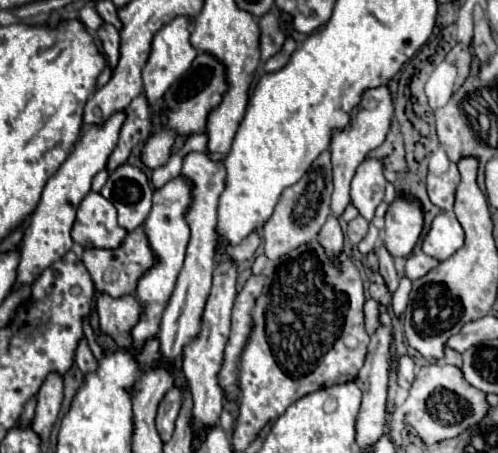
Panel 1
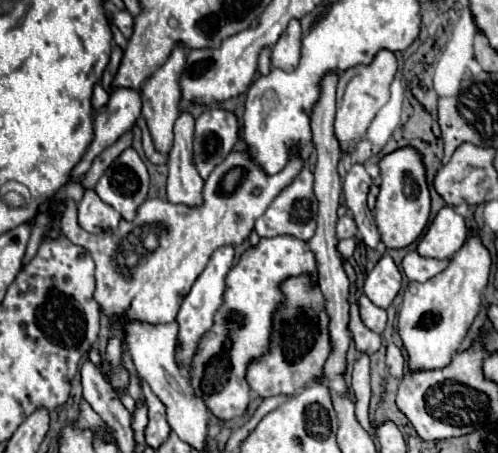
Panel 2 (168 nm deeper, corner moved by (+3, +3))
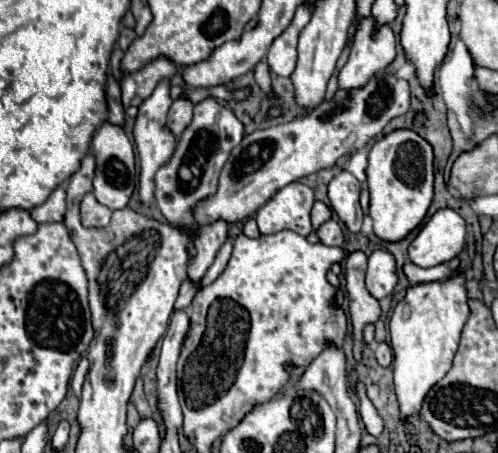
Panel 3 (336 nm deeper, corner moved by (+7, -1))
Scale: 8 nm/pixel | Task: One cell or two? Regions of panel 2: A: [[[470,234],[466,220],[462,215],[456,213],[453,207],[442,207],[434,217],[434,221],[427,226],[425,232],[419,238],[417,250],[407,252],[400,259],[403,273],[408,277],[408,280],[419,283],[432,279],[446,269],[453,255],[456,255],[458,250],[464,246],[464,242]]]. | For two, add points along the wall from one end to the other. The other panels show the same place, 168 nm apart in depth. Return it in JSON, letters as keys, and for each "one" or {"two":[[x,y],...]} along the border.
{"A":{"two":[[416,251],[423,256],[450,259]]}}

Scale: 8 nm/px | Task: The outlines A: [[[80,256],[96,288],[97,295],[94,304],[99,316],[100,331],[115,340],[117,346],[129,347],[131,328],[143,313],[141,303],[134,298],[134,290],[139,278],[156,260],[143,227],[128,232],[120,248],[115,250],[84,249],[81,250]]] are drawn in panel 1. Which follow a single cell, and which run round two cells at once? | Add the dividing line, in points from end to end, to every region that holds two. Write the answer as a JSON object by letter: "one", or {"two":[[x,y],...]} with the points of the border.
{"A":{"two":[[97,294],[104,292],[112,296],[124,295],[126,293],[133,295]]}}

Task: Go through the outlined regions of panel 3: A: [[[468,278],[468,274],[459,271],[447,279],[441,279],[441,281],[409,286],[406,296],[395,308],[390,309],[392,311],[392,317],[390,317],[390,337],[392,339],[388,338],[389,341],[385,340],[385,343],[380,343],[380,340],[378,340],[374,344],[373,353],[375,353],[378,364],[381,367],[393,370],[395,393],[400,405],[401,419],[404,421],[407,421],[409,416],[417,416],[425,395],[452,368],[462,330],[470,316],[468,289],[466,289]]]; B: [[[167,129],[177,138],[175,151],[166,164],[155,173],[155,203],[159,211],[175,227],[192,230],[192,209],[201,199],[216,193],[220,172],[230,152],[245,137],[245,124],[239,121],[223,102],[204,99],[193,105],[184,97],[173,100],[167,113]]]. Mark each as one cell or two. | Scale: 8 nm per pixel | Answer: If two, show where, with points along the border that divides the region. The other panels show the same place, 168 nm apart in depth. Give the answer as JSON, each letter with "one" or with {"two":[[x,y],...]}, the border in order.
{"A":{"two":[[389,341],[388,344],[393,355],[390,363],[391,367]]},"B":{"two":[[194,105],[191,121],[177,138]]}}

